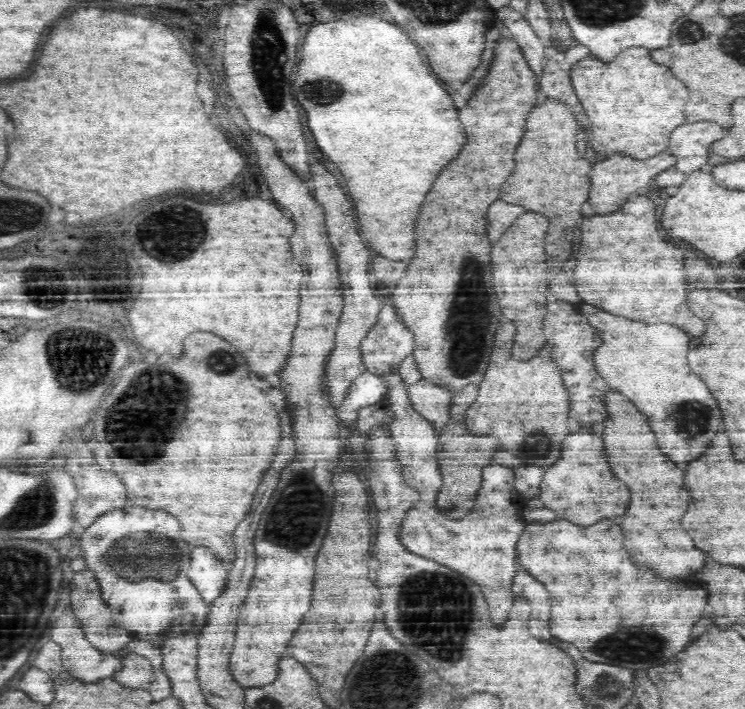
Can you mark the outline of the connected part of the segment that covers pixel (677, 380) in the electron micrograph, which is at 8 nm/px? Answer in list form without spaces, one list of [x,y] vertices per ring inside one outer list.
[[[578,304],[578,306],[580,308],[576,309],[580,310],[579,313],[597,331],[599,343],[592,353],[593,363],[598,374],[606,379],[609,388],[614,386],[622,390],[630,400],[636,402],[638,410],[650,418],[652,430],[658,434],[662,452],[670,454],[674,462],[690,462],[698,458],[706,450],[708,440],[718,430],[722,430],[722,416],[718,410],[718,402],[714,394],[710,392],[710,388],[706,386],[706,382],[700,376],[696,376],[686,364],[686,350],[688,350],[686,332],[670,322],[656,322],[656,324],[648,322],[646,324],[642,320],[630,320],[618,314],[604,312],[598,306],[590,306],[590,304]]]

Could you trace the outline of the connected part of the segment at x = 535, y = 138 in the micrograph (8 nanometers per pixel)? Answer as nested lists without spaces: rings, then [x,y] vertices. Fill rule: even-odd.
[[[547,96],[542,104],[536,104],[524,118],[522,140],[514,152],[516,168],[512,176],[502,184],[500,198],[504,202],[520,204],[528,210],[538,210],[552,220],[580,220],[578,212],[582,210],[582,202],[588,198],[590,188],[590,162],[578,156],[574,142],[576,134],[576,113],[568,103]]]

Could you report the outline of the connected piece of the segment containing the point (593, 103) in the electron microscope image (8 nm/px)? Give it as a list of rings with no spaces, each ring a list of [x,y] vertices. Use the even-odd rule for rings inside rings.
[[[633,47],[611,61],[591,52],[573,65],[572,84],[590,116],[590,146],[604,155],[624,151],[644,160],[668,151],[668,134],[686,122],[684,110],[690,100],[690,90],[666,64],[652,60],[652,52],[653,49]]]

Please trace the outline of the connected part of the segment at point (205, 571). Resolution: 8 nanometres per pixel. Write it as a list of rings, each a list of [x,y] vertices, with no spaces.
[[[206,546],[192,548],[192,564],[188,568],[188,578],[202,591],[202,596],[210,604],[220,596],[227,583],[229,560],[219,559]]]

